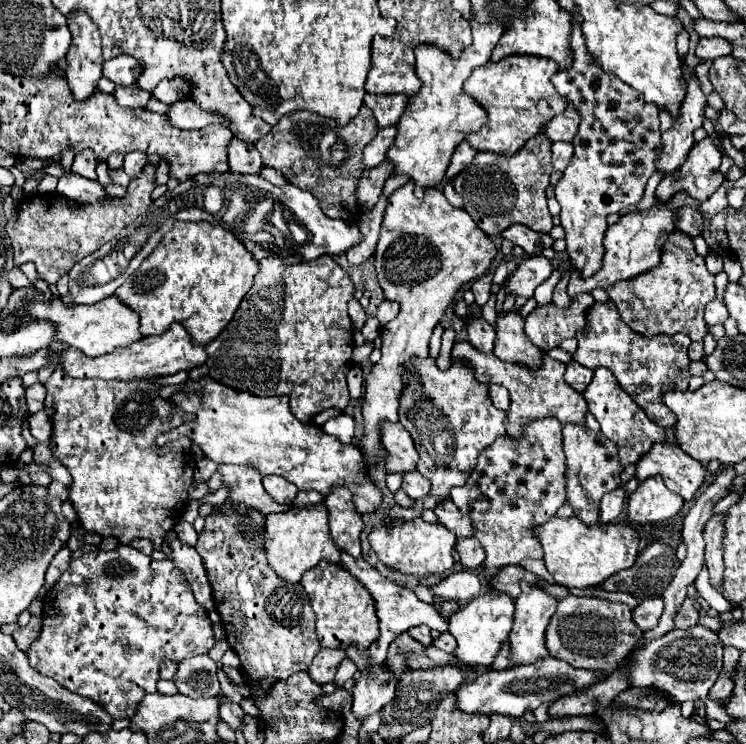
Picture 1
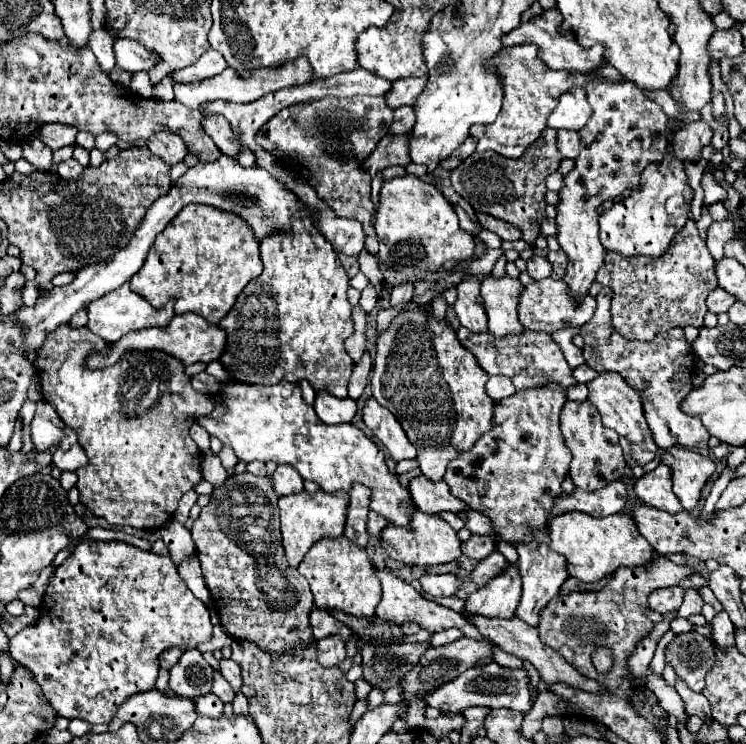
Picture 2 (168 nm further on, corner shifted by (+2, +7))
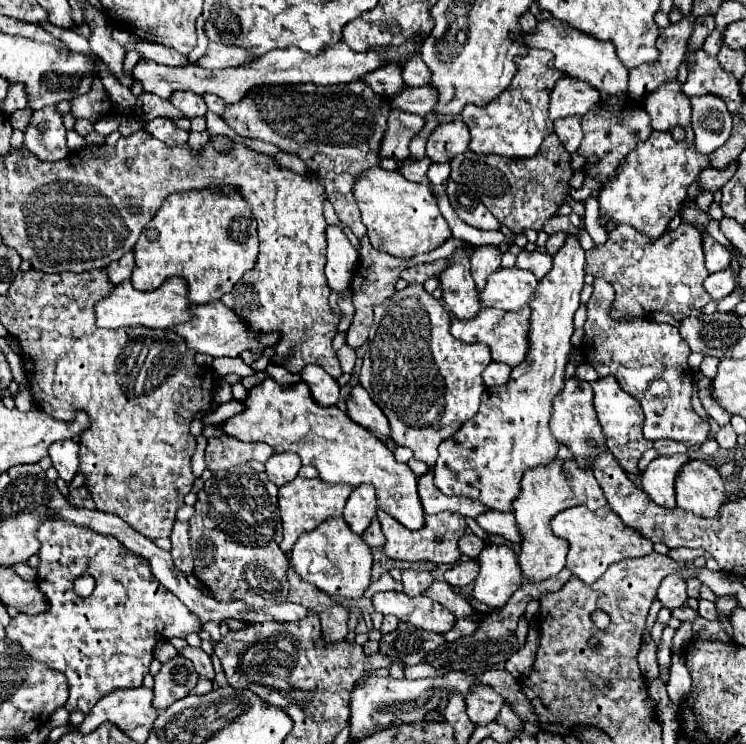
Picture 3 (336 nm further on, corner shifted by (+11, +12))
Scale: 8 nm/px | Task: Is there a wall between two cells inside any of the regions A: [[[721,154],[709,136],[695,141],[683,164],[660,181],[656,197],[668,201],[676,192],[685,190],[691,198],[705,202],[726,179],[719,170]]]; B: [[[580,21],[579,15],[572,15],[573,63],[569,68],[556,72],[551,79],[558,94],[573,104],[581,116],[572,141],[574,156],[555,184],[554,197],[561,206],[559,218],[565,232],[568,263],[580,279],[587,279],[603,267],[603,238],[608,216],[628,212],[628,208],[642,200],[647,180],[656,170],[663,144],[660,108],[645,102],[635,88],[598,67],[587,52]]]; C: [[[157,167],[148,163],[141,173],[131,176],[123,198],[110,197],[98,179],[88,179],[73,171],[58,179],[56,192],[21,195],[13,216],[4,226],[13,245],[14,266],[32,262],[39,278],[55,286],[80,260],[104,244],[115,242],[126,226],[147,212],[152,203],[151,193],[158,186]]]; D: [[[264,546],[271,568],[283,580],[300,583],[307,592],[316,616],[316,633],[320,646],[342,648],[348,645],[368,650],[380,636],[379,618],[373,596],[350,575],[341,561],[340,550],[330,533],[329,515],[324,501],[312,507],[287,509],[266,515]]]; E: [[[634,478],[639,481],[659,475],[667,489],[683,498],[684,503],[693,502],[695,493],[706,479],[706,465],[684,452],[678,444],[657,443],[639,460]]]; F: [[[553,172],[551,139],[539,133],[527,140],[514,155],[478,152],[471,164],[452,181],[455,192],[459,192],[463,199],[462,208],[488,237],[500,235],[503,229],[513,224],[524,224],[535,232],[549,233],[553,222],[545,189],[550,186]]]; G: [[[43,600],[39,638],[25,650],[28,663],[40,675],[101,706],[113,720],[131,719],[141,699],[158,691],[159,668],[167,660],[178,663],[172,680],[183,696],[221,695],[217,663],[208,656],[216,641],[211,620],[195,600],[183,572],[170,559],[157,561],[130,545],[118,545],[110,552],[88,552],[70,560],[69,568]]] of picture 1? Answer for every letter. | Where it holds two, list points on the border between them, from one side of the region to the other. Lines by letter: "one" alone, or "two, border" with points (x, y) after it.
A: one
B: one
C: two, border (55, 192), (81, 202), (94, 202), (110, 197)
D: two, border (339, 563), (322, 559), (301, 577), (300, 582)
E: one
F: one
G: two, border (207, 654), (203, 653), (186, 657), (177, 662)

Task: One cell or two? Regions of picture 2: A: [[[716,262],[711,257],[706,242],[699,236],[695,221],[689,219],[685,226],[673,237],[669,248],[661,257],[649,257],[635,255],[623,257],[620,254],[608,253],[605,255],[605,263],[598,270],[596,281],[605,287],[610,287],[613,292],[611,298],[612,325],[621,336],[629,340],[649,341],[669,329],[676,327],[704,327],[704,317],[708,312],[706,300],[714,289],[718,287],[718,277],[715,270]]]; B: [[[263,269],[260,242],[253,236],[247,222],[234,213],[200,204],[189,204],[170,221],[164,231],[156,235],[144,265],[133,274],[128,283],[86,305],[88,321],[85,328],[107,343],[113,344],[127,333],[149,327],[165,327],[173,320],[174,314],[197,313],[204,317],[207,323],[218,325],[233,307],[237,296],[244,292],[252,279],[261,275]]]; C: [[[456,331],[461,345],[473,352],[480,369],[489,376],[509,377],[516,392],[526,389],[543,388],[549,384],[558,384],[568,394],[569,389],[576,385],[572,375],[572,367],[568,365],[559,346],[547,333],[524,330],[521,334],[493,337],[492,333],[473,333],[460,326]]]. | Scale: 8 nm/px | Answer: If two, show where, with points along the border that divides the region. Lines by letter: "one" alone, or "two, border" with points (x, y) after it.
A: one
B: two, border (128, 282), (133, 291), (155, 308), (160, 308), (171, 299), (174, 313)
C: one

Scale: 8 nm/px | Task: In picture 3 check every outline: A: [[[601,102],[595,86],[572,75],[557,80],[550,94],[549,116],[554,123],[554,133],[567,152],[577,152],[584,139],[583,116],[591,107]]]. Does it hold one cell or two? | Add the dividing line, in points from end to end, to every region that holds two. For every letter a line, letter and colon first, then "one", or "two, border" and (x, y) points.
A: two, border (582, 117), (578, 114), (572, 114), (553, 121)

